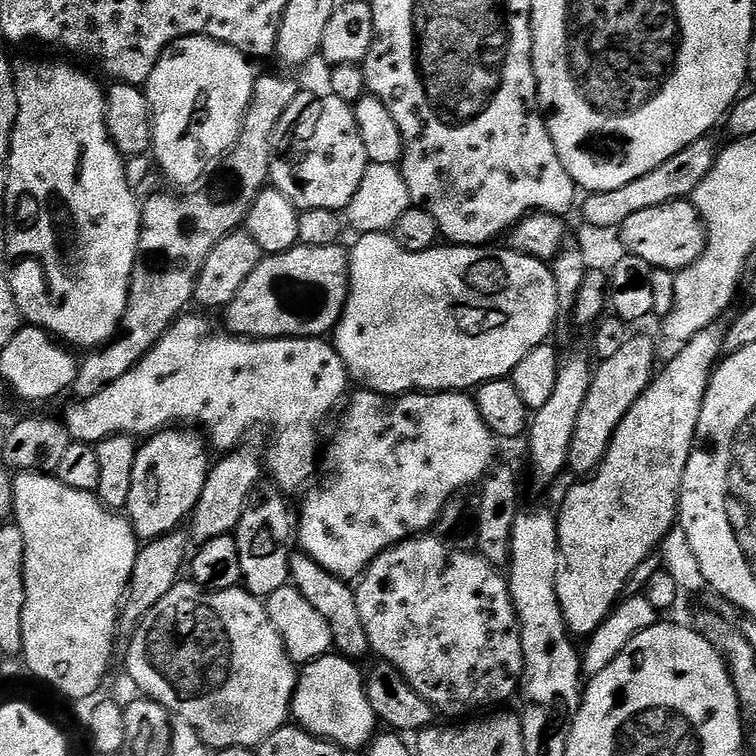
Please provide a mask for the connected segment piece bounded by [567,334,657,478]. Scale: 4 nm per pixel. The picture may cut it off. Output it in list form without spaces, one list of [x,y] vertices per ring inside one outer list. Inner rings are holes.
[[[629,335],[626,346],[614,354],[614,358],[606,358],[595,365],[590,390],[586,394],[586,402],[582,402],[582,410],[578,410],[578,422],[574,425],[574,438],[570,438],[570,454],[568,455],[567,471],[573,472],[576,478],[588,478],[596,471],[596,467],[604,461],[610,442],[630,406],[638,402],[638,398],[652,385],[656,368],[656,344],[648,336]]]

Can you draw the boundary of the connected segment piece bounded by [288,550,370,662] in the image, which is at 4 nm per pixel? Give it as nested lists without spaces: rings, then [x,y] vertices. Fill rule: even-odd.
[[[303,550],[297,551],[289,559],[288,574],[291,587],[297,588],[302,598],[306,598],[306,602],[310,602],[310,606],[314,606],[314,610],[318,610],[322,618],[326,618],[332,631],[335,651],[339,655],[347,656],[353,662],[359,661],[359,656],[369,655],[370,638],[366,638],[362,617],[358,615],[358,602],[353,585],[347,580],[340,580],[334,574],[330,574],[330,570],[314,562],[314,558],[310,558]]]

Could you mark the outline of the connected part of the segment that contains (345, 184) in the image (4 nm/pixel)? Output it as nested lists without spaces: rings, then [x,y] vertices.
[[[297,91],[294,102],[290,102],[286,114],[282,114],[270,146],[270,184],[286,194],[286,198],[290,198],[298,210],[330,210],[339,213],[347,209],[350,198],[354,198],[354,190],[358,190],[358,182],[362,182],[362,174],[366,174],[370,161],[366,146],[362,146],[362,134],[358,134],[353,105],[331,94],[323,95]]]

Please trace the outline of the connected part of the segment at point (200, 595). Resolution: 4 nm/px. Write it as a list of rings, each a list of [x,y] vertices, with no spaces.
[[[177,582],[174,590],[170,590],[170,594],[166,594],[166,598],[158,602],[158,606],[154,606],[154,610],[150,610],[140,619],[136,631],[132,633],[127,644],[129,678],[144,691],[141,693],[147,699],[158,702],[166,710],[174,713],[178,719],[187,722],[200,735],[200,741],[207,744],[209,749],[251,748],[255,750],[262,742],[266,742],[266,738],[270,738],[270,734],[274,734],[289,723],[292,716],[292,699],[296,693],[298,666],[292,661],[282,642],[282,634],[274,630],[274,622],[270,622],[265,601],[259,596],[251,596],[249,592],[244,591],[243,587],[237,586],[230,590],[210,592],[191,582]]]

